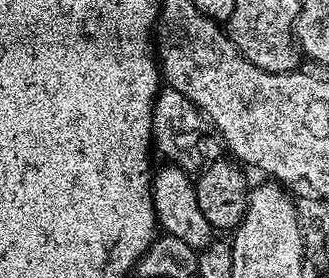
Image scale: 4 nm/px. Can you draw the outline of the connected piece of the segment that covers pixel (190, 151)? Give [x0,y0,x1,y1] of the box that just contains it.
[151,88,221,172]

